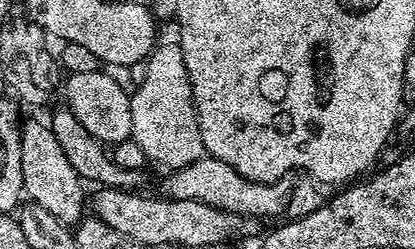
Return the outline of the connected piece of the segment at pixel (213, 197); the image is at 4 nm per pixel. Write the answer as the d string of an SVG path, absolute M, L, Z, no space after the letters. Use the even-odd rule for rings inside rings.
M209 156L181 166L178 170L170 170L167 175L164 194L169 199L196 200L217 210L245 214L248 218L259 220L278 217L281 219L283 216L287 219L303 218L308 212L320 208L324 201L324 195L318 191L321 189L305 172L286 174L278 182L253 182L240 176L240 172L232 168L232 164L224 164L224 160Z

